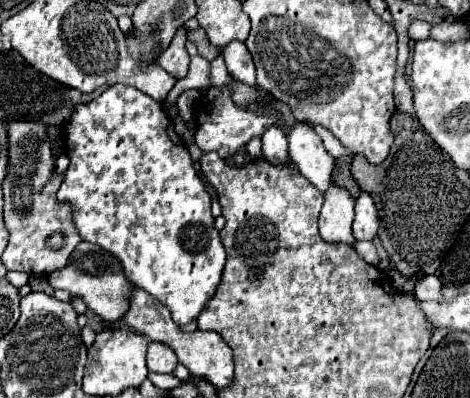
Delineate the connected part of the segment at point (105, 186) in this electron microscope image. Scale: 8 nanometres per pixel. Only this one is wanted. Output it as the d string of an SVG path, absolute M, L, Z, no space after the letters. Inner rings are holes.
M110 85L100 97L92 99L90 103L84 103L84 105L76 105L74 107L74 111L70 115L70 121L66 125L66 155L70 159L70 165L68 165L66 173L64 173L62 185L58 189L58 201L70 205L72 223L78 229L82 241L96 243L104 251L108 251L110 255L114 255L120 261L120 265L122 265L122 271L124 271L126 279L134 287L140 287L140 289L148 291L156 301L160 301L162 305L166 305L170 309L172 319L174 319L176 325L186 325L192 319L196 319L198 313L202 311L202 307L206 305L206 301L210 299L210 295L214 295L214 291L216 291L216 287L220 283L220 275L222 275L222 269L224 269L226 251L224 251L224 245L220 243L220 235L218 235L218 231L214 227L214 217L210 213L210 195L206 193L206 187L204 187L204 183L200 181L200 177L198 177L198 173L194 169L194 163L190 159L190 153L188 153L184 141L174 133L172 119L164 111L162 103L154 101L146 93L138 91L136 87Z

